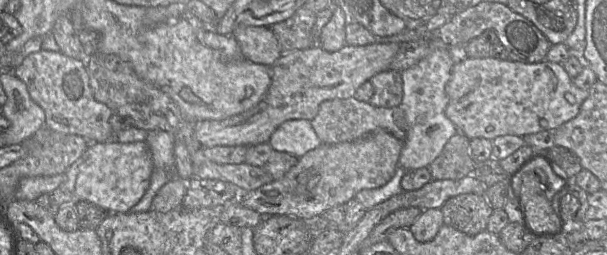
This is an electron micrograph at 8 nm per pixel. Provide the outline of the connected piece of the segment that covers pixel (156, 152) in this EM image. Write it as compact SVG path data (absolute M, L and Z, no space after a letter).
M162 130L147 131L146 142L150 147L154 170L147 192L130 211L134 213L150 211L154 197L175 176L175 138L173 134Z

